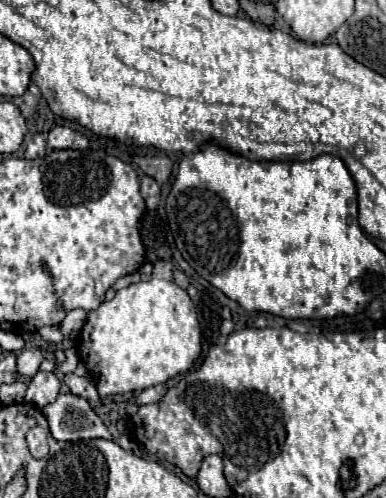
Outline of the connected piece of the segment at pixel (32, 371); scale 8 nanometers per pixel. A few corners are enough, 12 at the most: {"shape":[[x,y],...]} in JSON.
{"shape":[[38,349],[18,353],[18,373],[32,377],[38,373],[42,353]]}

